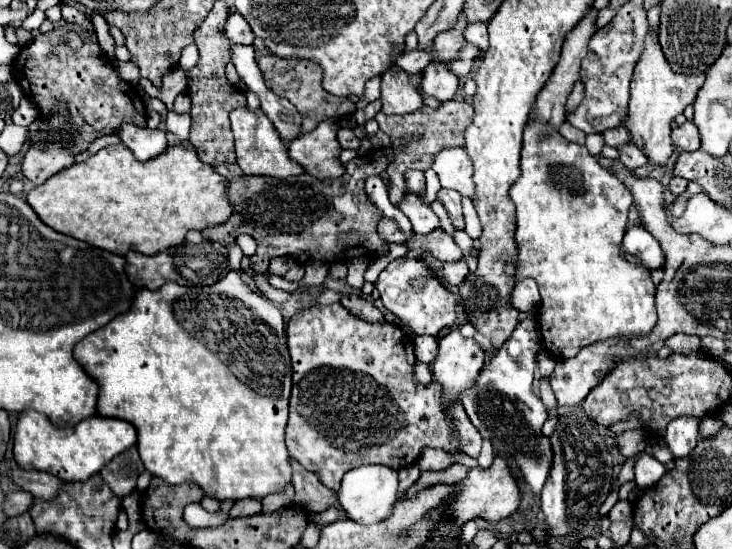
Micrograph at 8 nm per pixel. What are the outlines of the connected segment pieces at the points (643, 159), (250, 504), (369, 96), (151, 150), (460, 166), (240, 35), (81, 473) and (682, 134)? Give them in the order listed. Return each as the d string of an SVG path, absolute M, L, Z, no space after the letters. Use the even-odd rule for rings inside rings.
M631 139L625 145L619 145L617 151L621 153L621 157L619 157L621 163L625 167L629 167L629 169L637 169L637 167L641 167L641 165L647 163L647 155L643 155L643 151Z
M243 499L243 501L237 501L231 511L229 511L229 519L239 519L239 517L251 517L255 513L261 511L261 501L255 501L255 499Z
M373 77L365 85L365 97L356 103L356 110L366 107L369 103L380 98L381 77Z
M125 123L117 135L139 161L149 161L167 149L167 135L161 129L139 129L131 123Z
M463 147L441 149L433 159L433 171L441 179L441 187L455 189L461 195L473 197L473 179L471 179L471 159Z
M237 13L229 15L227 25L225 25L225 35L233 43L243 43L243 45L251 45L253 39L255 39L255 35L253 35L251 27L247 25L247 21L241 15L237 15Z
M23 411L19 413L17 421L13 455L23 469L47 471L59 477L61 481L73 483L73 481L87 481L89 477L97 475L105 467L105 463L109 463L115 455L127 451L135 443L137 443L135 427L121 419L95 415L91 419L85 419L83 423L77 423L77 427L57 429L51 427L51 421L45 415L37 411Z
M687 121L681 127L673 129L671 139L673 139L673 149L677 153L699 149L699 133L697 133L697 127L691 121Z

